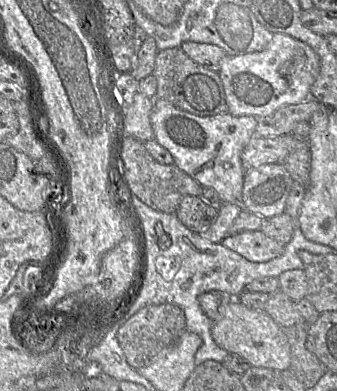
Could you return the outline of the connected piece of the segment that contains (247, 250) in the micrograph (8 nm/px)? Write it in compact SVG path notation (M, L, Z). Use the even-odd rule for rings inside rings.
M261 230L227 235L221 244L252 262L270 261L280 256L284 250L284 246Z

